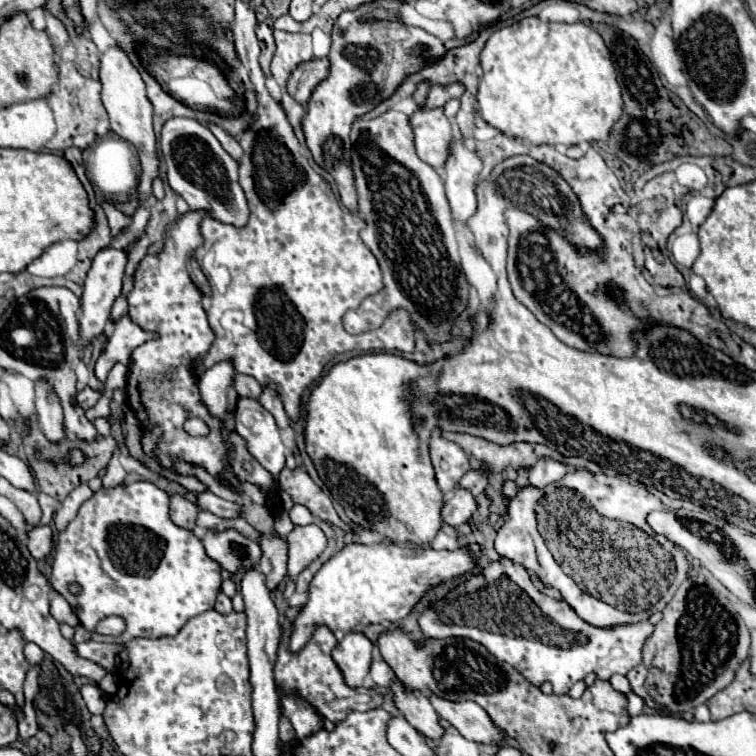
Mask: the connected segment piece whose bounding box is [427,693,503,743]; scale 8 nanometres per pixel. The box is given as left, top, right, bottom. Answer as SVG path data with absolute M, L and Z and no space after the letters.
M427 693L431 705L435 707L437 715L447 719L465 739L477 743L499 743L503 741L503 733L495 727L491 717L471 701L449 701Z

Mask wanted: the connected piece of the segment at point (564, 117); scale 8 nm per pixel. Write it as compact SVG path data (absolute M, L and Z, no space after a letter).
M525 17L507 27L497 29L481 51L483 77L479 81L477 105L481 117L501 129L505 135L527 139L541 145L575 145L581 141L603 141L609 129L623 113L621 89L617 83L615 67L603 37L587 23L551 23L539 17Z

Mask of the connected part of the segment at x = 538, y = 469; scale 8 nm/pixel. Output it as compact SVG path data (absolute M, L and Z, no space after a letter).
M539 459L539 463L529 471L528 483L537 489L545 489L549 483L561 481L569 469L571 467L553 459Z

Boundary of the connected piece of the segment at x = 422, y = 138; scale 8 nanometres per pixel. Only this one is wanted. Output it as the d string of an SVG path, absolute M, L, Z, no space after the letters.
M421 81L417 85L417 89L411 97L417 103L417 109L411 115L409 123L411 123L413 135L415 135L417 155L425 163L437 167L437 165L443 165L447 159L447 149L453 139L453 127L441 107L435 107L435 109L425 107L429 87L431 87L429 81Z

